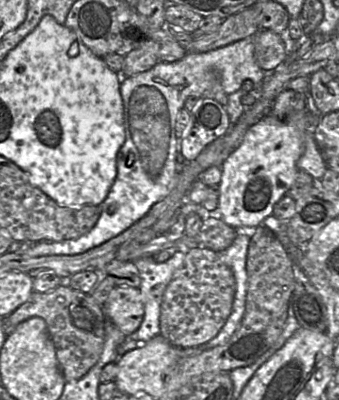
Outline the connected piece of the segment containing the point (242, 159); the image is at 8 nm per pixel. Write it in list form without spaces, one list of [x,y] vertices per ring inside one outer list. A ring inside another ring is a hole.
[[[271,114],[264,116],[249,127],[240,145],[230,154],[222,164],[222,177],[218,185],[218,209],[222,214],[222,221],[233,228],[257,228],[263,220],[272,215],[274,205],[292,187],[298,172],[297,162],[305,150],[307,132],[311,131],[311,114],[301,118],[297,126],[288,126]]]

